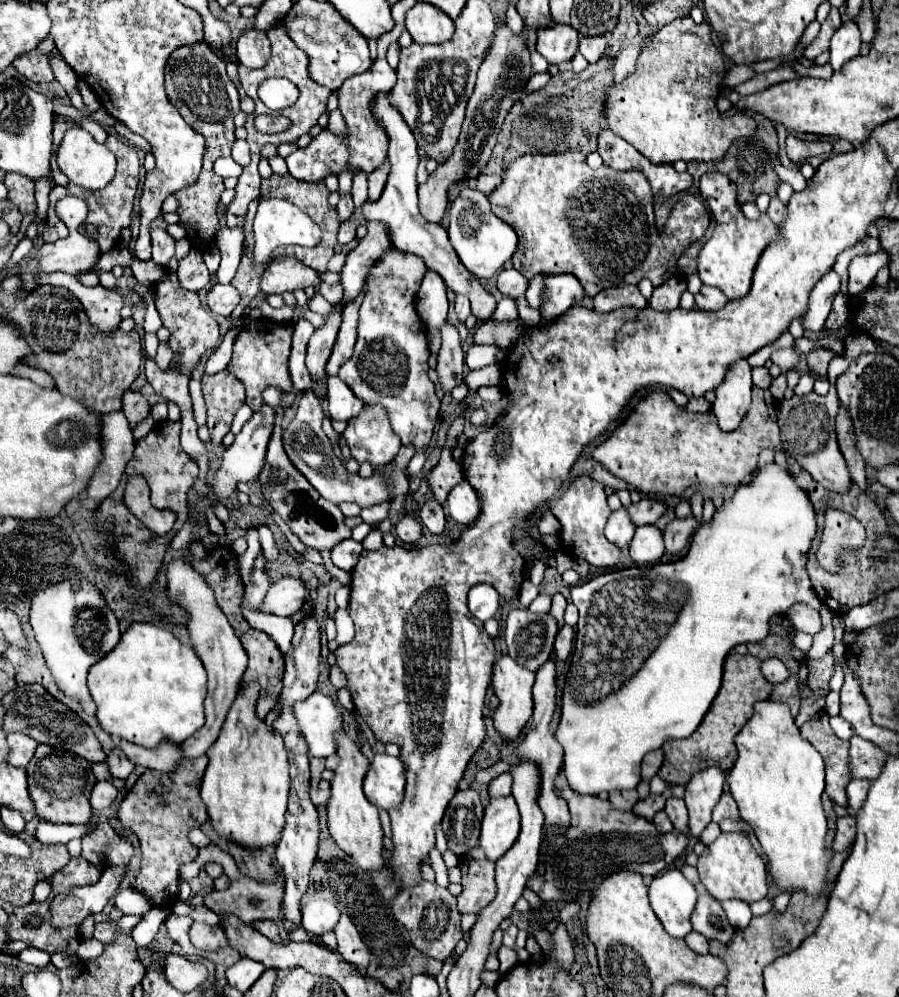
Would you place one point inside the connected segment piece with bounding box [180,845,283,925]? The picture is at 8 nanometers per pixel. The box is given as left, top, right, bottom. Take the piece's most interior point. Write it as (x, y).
(251, 901)

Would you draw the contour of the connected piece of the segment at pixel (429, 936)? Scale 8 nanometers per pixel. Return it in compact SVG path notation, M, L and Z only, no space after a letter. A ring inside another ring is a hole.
M421 881L411 889L401 889L393 901L395 919L407 929L411 943L417 951L427 957L443 961L451 955L455 945L463 939L461 931L461 913L457 911L457 899L449 893L449 889L437 885L435 881Z

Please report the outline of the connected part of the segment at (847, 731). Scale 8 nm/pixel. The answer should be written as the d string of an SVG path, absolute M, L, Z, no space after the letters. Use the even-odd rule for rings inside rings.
M831 717L831 727L833 727L833 731L841 737L841 739L851 739L853 735L855 735L855 731L851 729L851 725L847 725L845 721L843 721L843 717Z

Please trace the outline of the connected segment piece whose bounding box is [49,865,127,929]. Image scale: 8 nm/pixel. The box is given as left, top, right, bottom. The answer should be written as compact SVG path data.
M125 865L111 867L103 871L101 879L95 885L75 887L69 893L57 895L49 907L51 925L57 929L73 927L73 925L81 925L81 921L87 915L101 913L109 903L109 899L113 899L113 895L121 887L125 873L127 873Z

